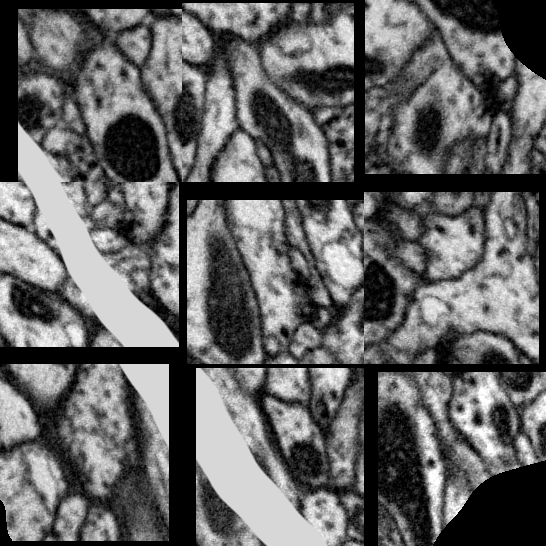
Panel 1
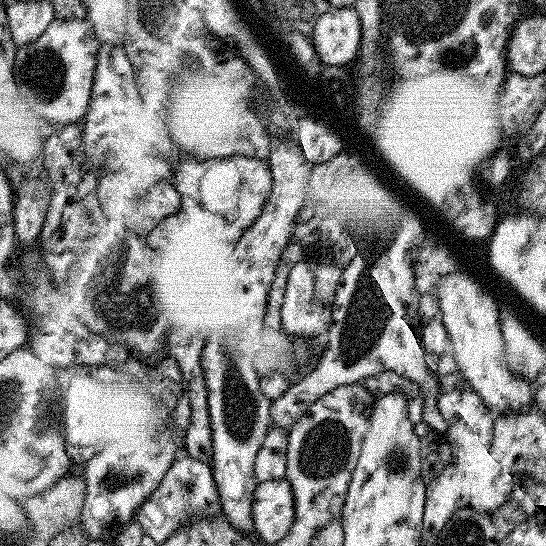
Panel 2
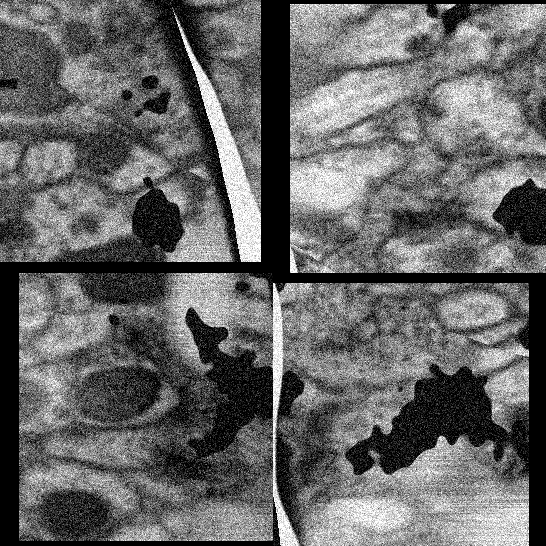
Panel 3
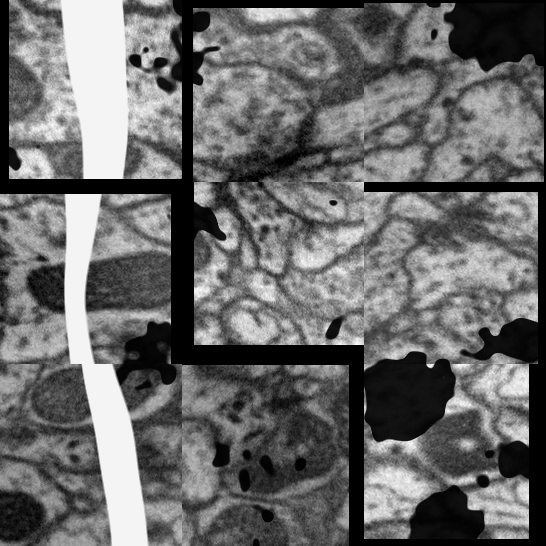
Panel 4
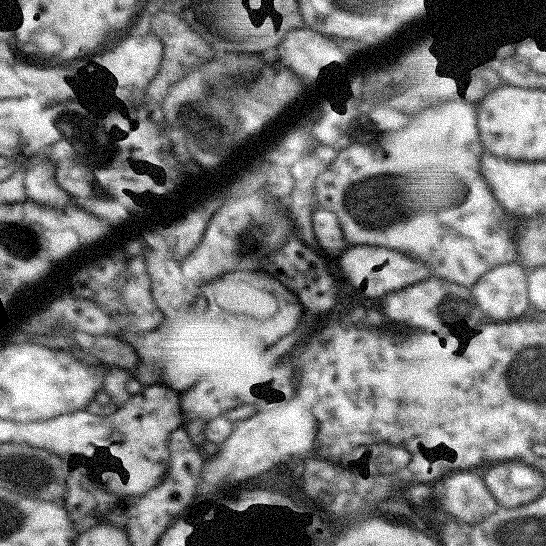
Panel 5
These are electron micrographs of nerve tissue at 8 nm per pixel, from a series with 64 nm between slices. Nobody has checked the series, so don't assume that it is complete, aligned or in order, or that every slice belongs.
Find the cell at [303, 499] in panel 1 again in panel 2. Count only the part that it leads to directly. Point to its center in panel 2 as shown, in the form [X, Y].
[336, 32]

